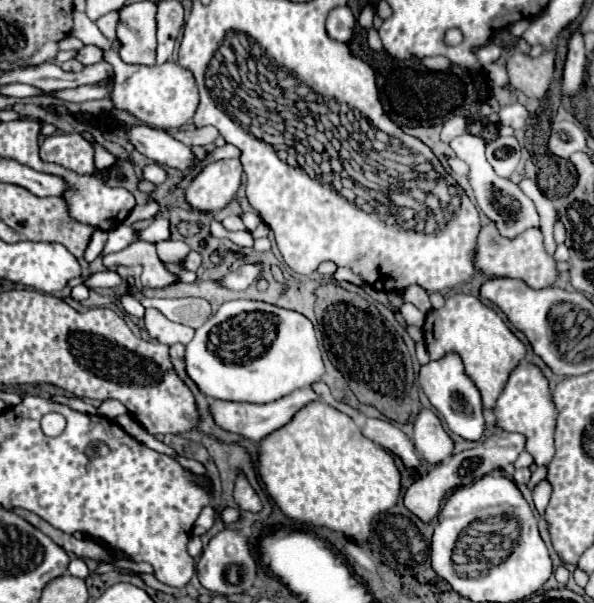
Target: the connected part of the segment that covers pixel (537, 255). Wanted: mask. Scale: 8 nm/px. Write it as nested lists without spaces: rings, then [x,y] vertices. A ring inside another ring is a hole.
[[[486,224],[480,230],[478,236],[478,252],[476,252],[476,268],[482,270],[488,276],[508,276],[508,278],[520,278],[532,288],[548,288],[558,278],[556,274],[556,262],[552,256],[546,254],[542,232],[532,228],[530,232],[524,232],[522,236],[514,240],[506,240],[504,236],[498,236],[498,230],[494,224]]]

